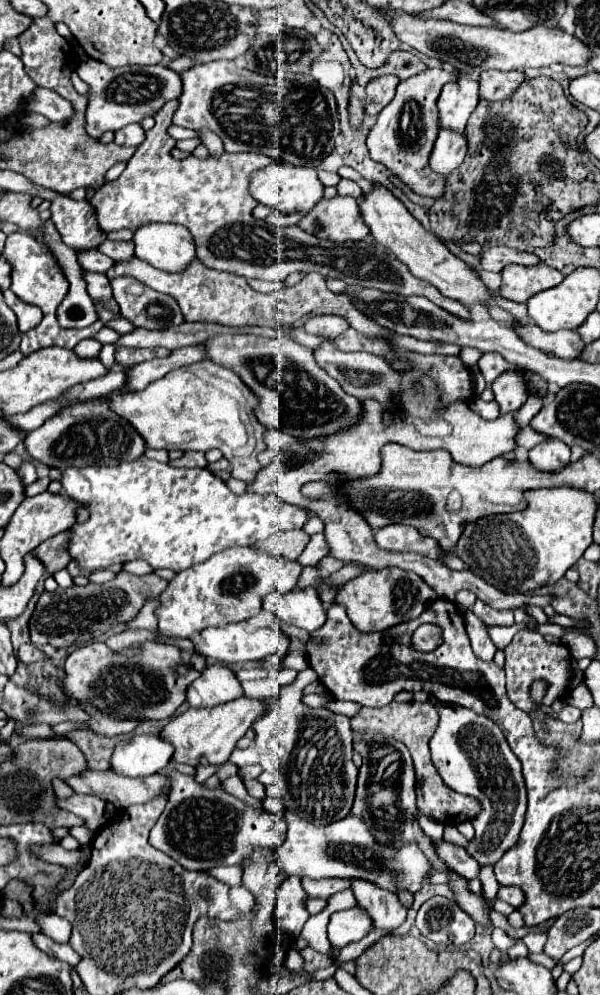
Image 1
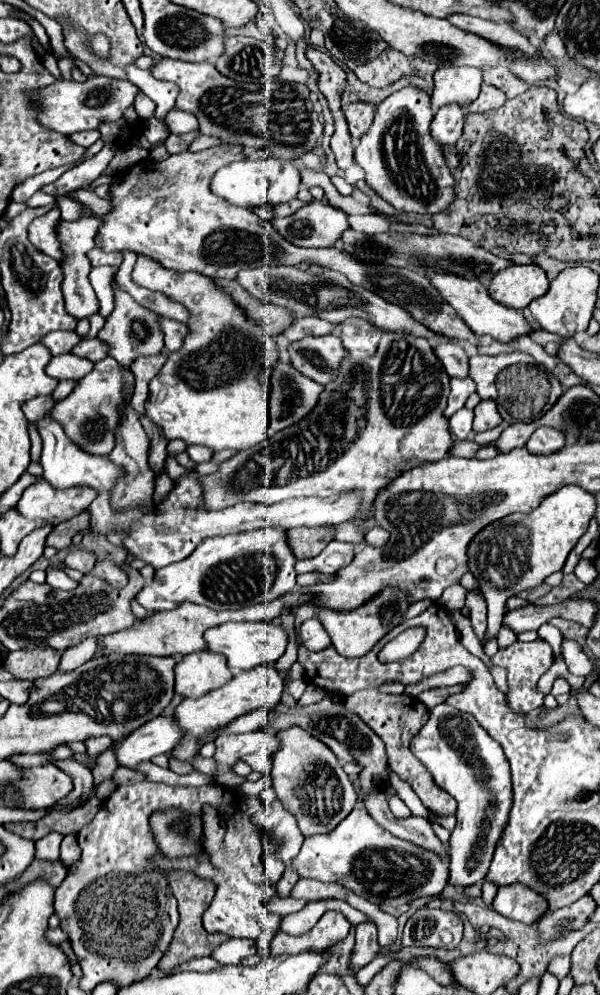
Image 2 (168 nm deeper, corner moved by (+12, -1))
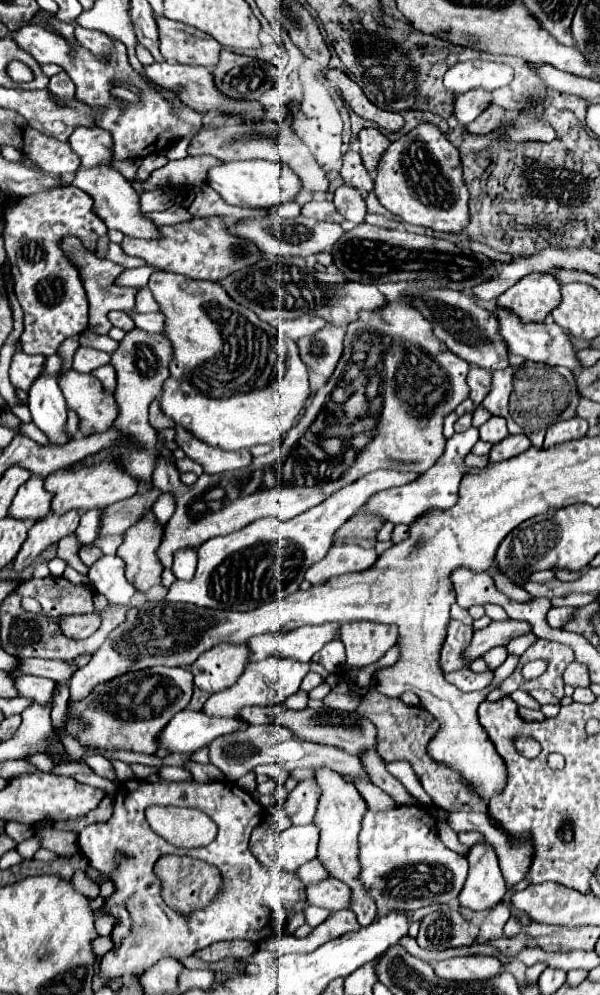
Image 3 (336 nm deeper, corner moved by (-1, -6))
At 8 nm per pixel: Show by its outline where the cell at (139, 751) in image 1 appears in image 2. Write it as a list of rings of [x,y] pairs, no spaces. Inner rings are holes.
[[[154,717],[116,743],[114,753],[122,767],[136,769],[140,763],[150,761],[160,753],[168,753],[180,737],[182,731],[174,717]]]

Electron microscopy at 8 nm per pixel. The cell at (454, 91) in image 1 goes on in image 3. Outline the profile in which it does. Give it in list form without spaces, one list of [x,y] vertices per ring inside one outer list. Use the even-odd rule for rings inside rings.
[[[463,60],[451,66],[445,74],[445,88],[453,94],[467,92],[475,86],[483,86],[485,90],[495,90],[499,86],[511,84],[513,68],[499,62],[489,60]]]

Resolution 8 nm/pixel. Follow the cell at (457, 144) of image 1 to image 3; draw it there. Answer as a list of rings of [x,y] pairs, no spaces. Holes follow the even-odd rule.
[[[473,88],[473,92],[465,92],[465,96],[455,96],[455,118],[461,126],[475,120],[487,106],[491,104],[491,92],[483,88]]]

